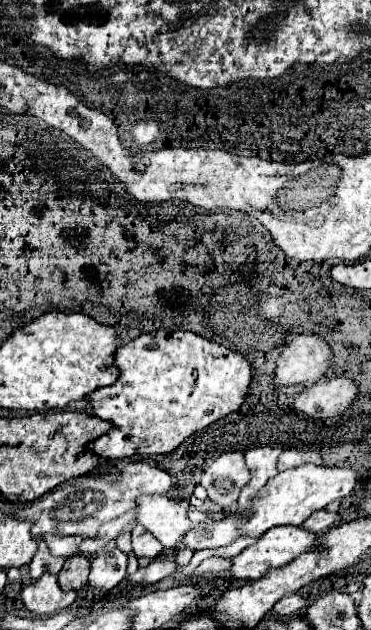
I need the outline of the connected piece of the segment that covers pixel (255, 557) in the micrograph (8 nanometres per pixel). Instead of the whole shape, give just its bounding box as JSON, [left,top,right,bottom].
[230,526,316,580]

